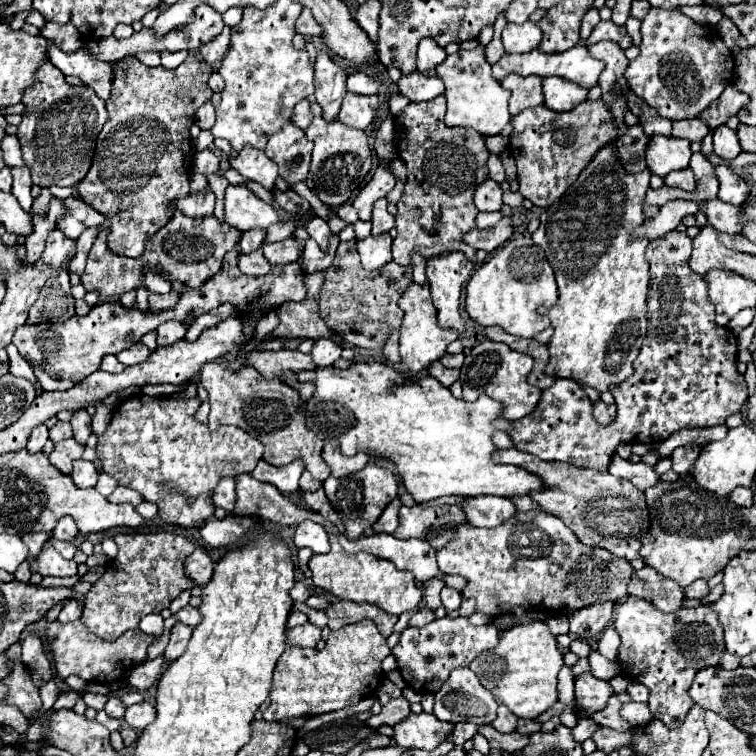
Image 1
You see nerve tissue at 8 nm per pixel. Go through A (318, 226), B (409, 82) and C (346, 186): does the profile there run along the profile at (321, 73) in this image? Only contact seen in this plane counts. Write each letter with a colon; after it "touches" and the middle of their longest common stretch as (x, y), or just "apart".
A: apart
B: apart
C: touches (328, 121)

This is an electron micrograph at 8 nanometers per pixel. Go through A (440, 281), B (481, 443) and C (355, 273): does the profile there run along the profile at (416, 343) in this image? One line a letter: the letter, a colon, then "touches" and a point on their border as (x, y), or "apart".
A: touches (437, 314)
B: touches (410, 380)
C: touches (401, 307)

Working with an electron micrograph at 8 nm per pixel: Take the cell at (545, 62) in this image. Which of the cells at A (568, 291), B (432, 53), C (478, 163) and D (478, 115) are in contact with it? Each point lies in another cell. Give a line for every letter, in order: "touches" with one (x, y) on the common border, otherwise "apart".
A: touches (598, 59)
B: apart
C: apart
D: touches (493, 75)

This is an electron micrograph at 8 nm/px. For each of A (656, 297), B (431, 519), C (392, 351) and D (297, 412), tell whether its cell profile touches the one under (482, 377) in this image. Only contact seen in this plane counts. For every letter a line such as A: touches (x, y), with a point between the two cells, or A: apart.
A: touches (530, 412)
B: apart
C: apart
D: apart

